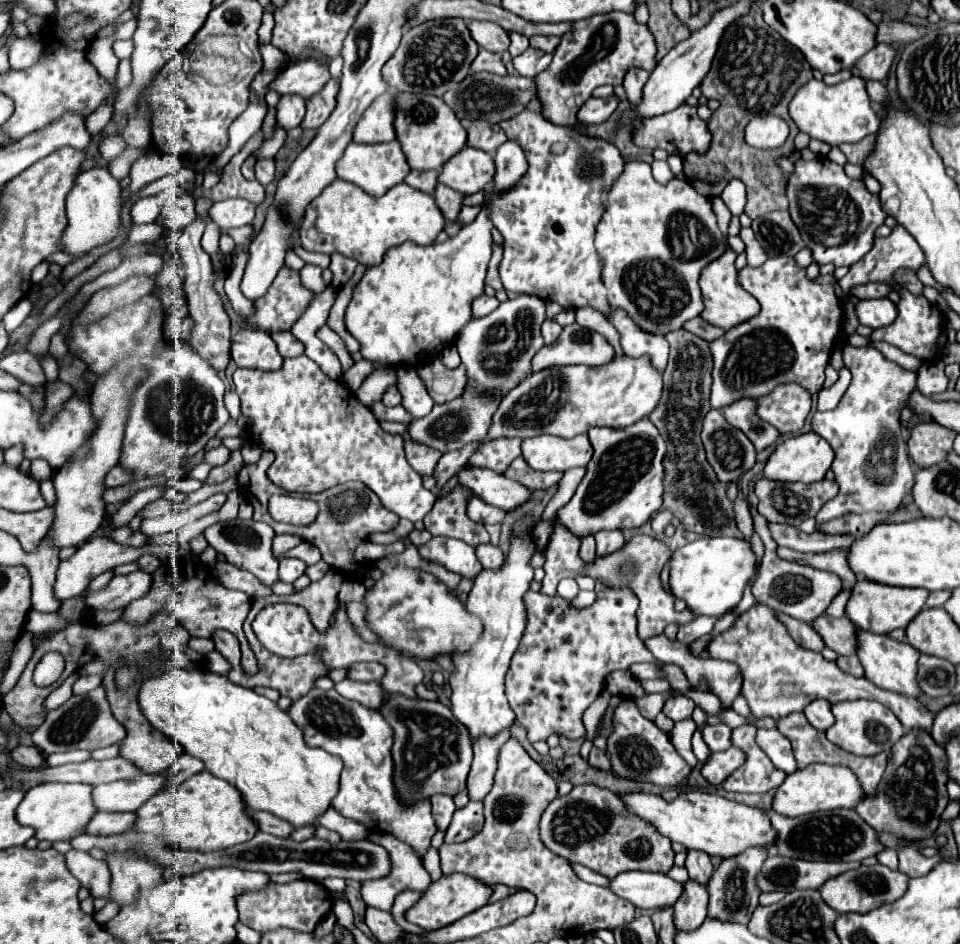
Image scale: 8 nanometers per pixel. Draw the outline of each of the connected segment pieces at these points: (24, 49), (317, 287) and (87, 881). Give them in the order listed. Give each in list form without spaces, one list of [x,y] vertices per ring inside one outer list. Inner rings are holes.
[[[15,39],[15,43],[9,49],[11,69],[25,71],[25,69],[33,67],[41,55],[43,55],[41,43],[35,43],[31,39]]]
[[[305,265],[305,267],[301,269],[301,281],[303,281],[303,285],[305,285],[309,291],[313,291],[313,293],[325,291],[325,281],[323,281],[323,277],[321,277],[321,269],[315,267],[315,265]]]
[[[71,849],[65,857],[67,857],[69,871],[81,881],[85,889],[89,889],[89,893],[95,899],[103,897],[111,901],[111,873],[105,861],[93,859],[89,853],[75,851],[75,849]]]

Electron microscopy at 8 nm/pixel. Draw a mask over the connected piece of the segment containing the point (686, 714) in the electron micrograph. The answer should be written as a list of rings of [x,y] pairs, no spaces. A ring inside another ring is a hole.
[[[679,695],[679,697],[669,699],[669,701],[665,703],[665,707],[663,707],[663,713],[665,713],[667,717],[671,717],[673,721],[689,719],[689,717],[693,715],[693,711],[695,711],[695,703],[693,703],[689,697],[685,697],[685,695]]]

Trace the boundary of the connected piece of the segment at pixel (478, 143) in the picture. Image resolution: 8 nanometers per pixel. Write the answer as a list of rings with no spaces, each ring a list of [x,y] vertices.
[[[461,119],[461,125],[467,131],[467,145],[485,153],[493,153],[501,143],[507,141],[505,131],[499,125],[489,125],[489,121]]]

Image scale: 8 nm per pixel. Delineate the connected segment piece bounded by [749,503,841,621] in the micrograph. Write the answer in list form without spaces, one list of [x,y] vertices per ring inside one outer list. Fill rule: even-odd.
[[[749,503],[749,511],[755,523],[755,531],[759,533],[761,541],[765,543],[765,555],[761,559],[761,567],[757,573],[757,579],[751,585],[751,591],[757,599],[757,603],[767,605],[775,611],[783,611],[795,619],[801,621],[813,621],[825,613],[833,597],[841,591],[841,579],[829,571],[819,571],[815,567],[805,567],[799,563],[789,563],[777,555],[777,545],[773,543],[769,531],[767,531],[767,521],[757,513],[755,505]]]

